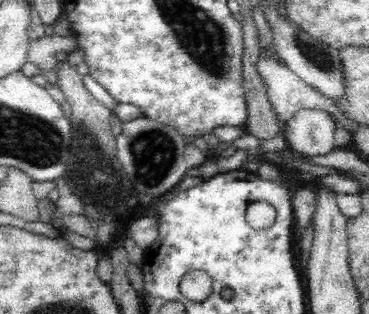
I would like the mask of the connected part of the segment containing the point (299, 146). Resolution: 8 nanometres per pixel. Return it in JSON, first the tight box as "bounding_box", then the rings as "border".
{"bounding_box":[283,109,337,157],"border":[[[322,109],[297,110],[283,125],[287,149],[300,157],[327,155],[337,149],[334,144],[337,122]]]}

